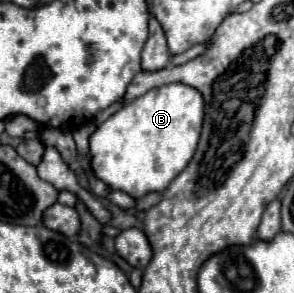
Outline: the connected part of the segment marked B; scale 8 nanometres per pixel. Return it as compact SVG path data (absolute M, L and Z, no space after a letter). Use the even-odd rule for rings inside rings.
M166 84L148 90L146 94L124 104L116 114L112 114L104 124L100 124L90 134L88 148L90 148L92 174L100 178L106 186L122 190L132 198L142 198L148 192L164 192L170 186L170 182L192 160L202 130L202 118L204 118L204 100L196 88L186 84Z

